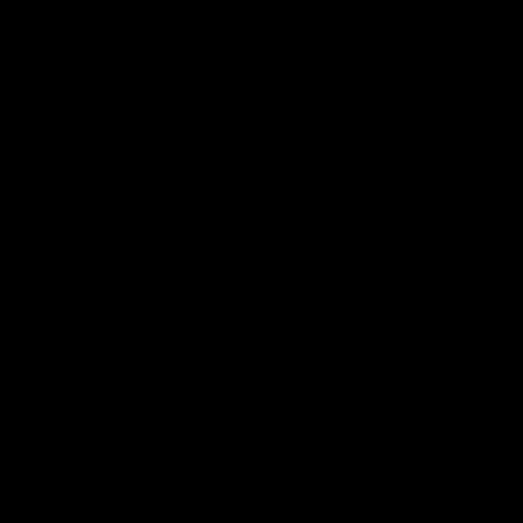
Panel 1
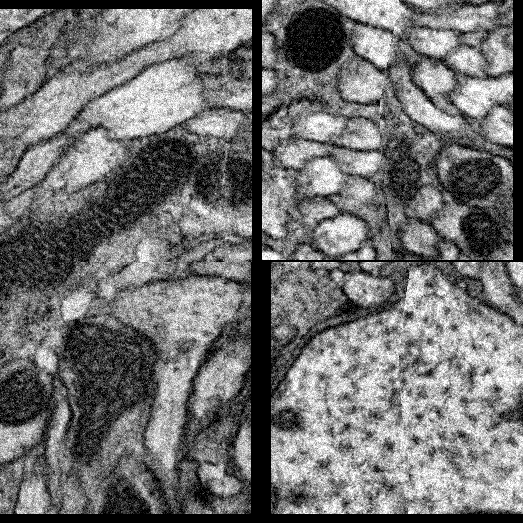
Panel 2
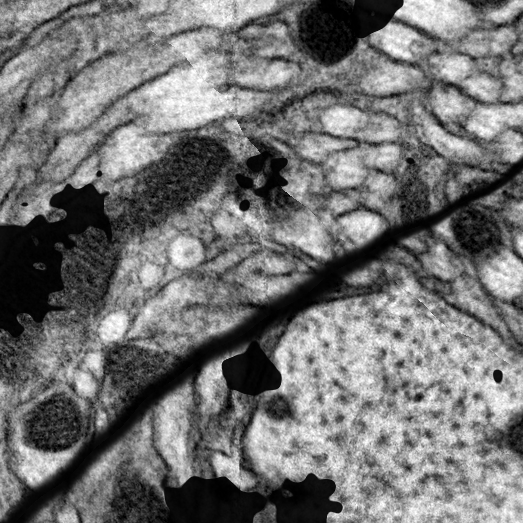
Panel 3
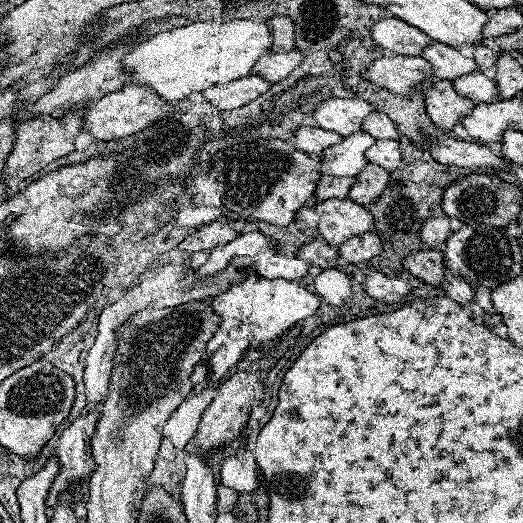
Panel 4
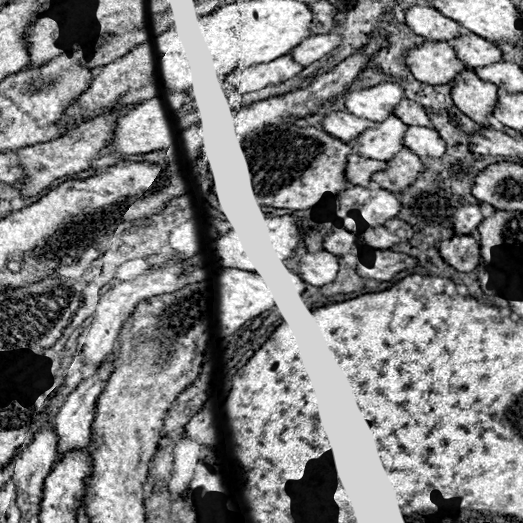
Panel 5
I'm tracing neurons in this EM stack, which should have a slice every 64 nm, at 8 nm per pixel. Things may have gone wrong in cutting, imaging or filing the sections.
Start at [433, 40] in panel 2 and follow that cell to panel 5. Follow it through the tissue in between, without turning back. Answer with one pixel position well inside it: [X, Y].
[478, 53]

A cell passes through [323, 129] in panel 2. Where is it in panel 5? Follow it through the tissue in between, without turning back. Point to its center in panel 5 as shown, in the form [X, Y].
[376, 104]

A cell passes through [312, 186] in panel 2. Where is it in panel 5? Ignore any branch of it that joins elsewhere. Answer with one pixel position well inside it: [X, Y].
[379, 144]

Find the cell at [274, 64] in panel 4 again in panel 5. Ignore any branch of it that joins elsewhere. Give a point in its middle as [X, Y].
[315, 47]

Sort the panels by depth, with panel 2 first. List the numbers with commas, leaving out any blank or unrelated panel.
2, 3, 4, 5

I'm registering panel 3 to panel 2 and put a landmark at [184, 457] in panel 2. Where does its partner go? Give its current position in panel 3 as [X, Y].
[196, 445]

